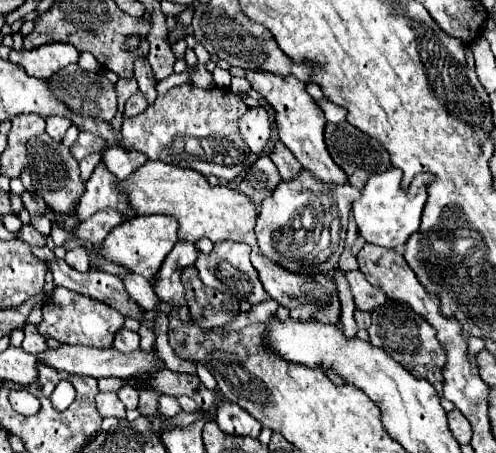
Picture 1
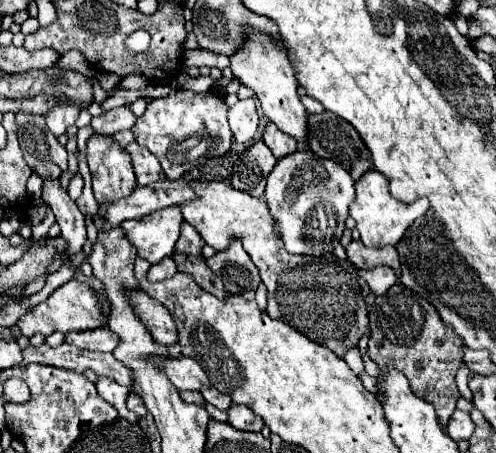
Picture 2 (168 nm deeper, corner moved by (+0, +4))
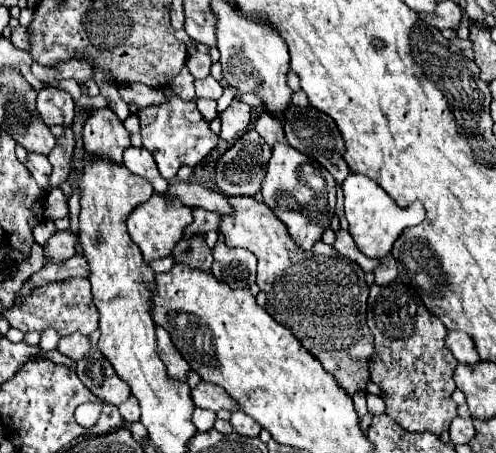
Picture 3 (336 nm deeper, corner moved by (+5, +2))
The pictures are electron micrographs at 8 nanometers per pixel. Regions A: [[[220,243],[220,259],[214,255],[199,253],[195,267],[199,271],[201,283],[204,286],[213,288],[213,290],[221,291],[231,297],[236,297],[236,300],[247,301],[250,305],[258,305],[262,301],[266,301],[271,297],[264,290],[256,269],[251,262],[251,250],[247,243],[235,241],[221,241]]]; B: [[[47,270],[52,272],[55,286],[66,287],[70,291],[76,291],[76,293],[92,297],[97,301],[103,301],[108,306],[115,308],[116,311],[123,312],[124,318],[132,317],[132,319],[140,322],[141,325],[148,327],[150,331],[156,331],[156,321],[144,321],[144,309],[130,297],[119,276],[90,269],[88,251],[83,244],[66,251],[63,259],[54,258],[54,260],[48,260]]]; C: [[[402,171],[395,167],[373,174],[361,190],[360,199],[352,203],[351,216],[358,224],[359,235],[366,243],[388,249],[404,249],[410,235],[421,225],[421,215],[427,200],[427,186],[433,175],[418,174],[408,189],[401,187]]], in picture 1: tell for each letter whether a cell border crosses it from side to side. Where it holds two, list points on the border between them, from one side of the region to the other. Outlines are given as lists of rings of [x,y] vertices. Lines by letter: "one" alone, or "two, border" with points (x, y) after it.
A: one
B: two, border (63, 260), (77, 270), (84, 271), (90, 269)
C: one

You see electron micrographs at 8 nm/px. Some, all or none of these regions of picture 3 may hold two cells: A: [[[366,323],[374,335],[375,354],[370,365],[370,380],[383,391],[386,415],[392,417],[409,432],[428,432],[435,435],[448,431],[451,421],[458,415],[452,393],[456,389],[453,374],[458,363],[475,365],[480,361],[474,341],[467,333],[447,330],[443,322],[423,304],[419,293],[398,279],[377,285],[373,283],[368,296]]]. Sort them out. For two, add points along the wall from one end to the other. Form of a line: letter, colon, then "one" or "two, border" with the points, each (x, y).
A: two, border (448, 330), (444, 338), (444, 344), (458, 362)

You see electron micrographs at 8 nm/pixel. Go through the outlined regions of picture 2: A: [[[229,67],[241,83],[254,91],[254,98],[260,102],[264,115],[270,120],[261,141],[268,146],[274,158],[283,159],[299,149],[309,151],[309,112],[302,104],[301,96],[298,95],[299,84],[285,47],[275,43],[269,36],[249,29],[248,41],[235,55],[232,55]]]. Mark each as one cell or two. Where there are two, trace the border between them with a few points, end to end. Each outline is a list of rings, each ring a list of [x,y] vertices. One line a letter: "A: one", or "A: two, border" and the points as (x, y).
A: two, border (270, 122), (288, 134), (299, 148)

